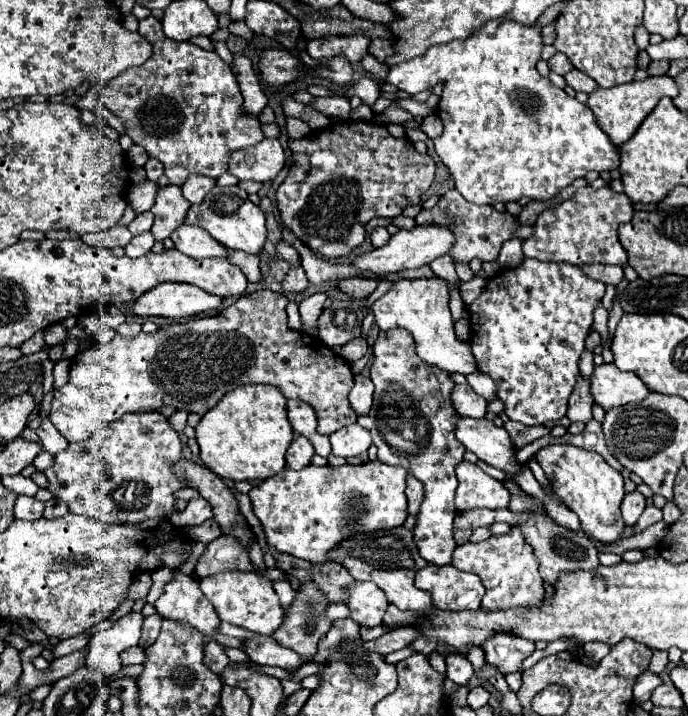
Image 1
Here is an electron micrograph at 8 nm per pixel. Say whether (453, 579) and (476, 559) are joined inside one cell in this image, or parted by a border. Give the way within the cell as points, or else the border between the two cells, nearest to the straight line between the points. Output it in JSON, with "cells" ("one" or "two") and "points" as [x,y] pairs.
{"cells":"two","points":[[451,565],[456,566],[457,570],[462,570],[463,572],[473,573],[479,576],[486,590],[486,594],[483,596],[482,599],[482,607]]}

